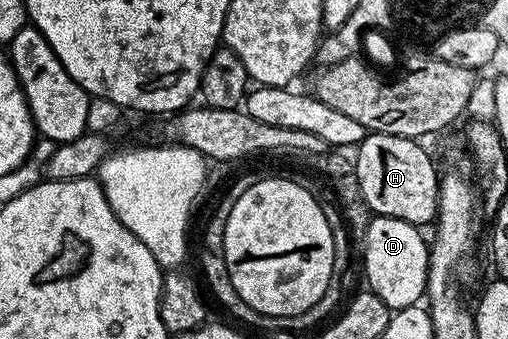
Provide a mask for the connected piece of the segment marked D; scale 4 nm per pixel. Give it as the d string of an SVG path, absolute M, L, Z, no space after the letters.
M374 215L369 229L365 232L365 276L369 279L368 287L391 310L412 308L417 300L426 295L429 282L429 244L421 237L422 229L415 224L408 224L399 218Z

